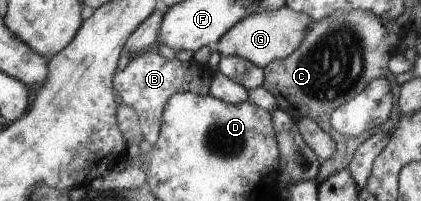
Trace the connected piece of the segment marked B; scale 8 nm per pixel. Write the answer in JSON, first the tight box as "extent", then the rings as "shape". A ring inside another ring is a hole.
{"extent":[115,48,213,145],"shape":[[[152,48],[132,56],[127,67],[123,71],[117,71],[115,85],[121,103],[135,109],[143,138],[149,141],[149,144],[155,145],[163,128],[164,109],[171,98],[178,92],[190,92],[199,96],[209,95],[211,75],[213,73],[207,65],[199,67],[199,63],[194,61],[181,62],[176,58],[165,59],[160,52]]]}

